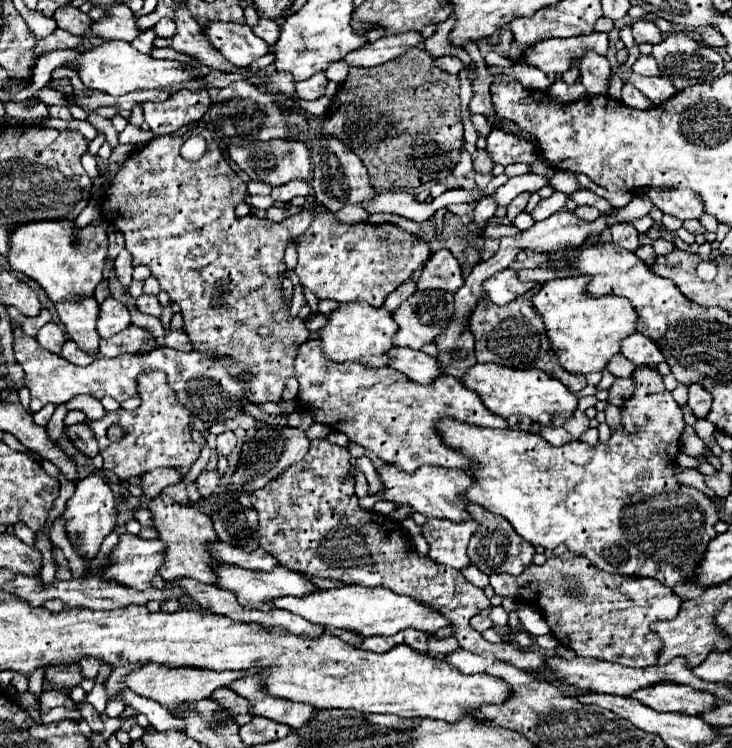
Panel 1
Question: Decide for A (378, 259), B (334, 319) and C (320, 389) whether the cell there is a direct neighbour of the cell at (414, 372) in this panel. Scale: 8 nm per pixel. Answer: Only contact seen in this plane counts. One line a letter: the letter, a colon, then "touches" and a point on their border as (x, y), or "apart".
A: apart
B: touches (387, 355)
C: touches (410, 378)

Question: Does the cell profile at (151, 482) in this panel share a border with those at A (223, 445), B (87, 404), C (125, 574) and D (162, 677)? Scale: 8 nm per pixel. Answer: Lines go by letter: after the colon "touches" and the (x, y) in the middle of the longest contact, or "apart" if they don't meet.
A: apart
B: apart
C: apart
D: apart

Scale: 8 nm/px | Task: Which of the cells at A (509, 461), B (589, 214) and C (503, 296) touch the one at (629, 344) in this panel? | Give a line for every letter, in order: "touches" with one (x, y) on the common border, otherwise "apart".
A: touches (644, 365)
B: apart
C: apart

